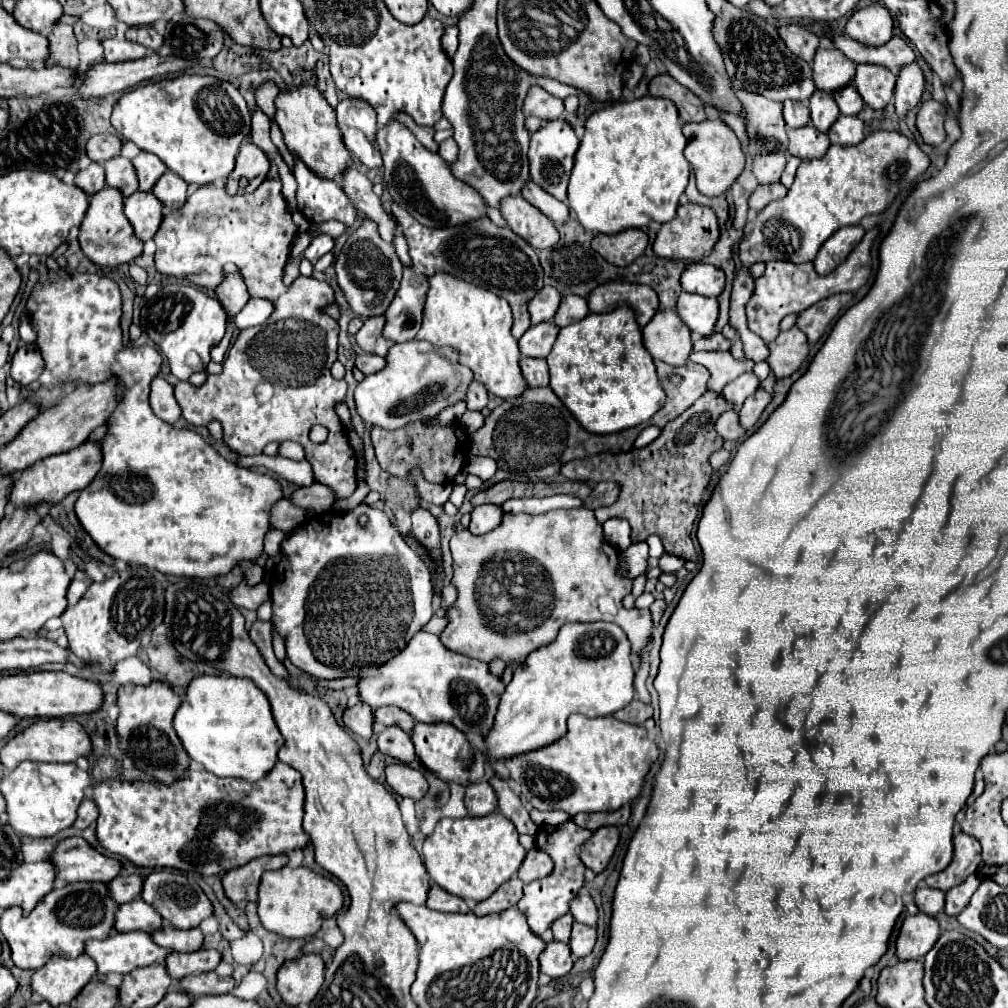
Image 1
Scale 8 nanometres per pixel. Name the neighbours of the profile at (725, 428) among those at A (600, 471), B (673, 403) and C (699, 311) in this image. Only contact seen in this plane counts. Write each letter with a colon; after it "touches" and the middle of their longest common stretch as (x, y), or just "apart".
A: touches (717, 419)
B: apart
C: apart

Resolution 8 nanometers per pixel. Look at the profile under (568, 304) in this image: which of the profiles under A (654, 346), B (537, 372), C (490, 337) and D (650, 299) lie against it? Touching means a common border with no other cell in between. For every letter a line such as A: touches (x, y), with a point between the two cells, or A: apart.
A: apart
B: apart
C: apart
D: touches (587, 304)

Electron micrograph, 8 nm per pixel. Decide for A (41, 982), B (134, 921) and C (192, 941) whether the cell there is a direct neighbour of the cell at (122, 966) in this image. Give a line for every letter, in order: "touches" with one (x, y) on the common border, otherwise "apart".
A: touches (92, 959)
B: touches (134, 930)
C: touches (160, 944)

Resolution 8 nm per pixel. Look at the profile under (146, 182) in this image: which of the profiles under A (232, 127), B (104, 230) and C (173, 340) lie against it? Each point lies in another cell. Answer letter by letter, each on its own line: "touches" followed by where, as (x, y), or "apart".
A: touches (157, 156)
B: apart
C: apart

